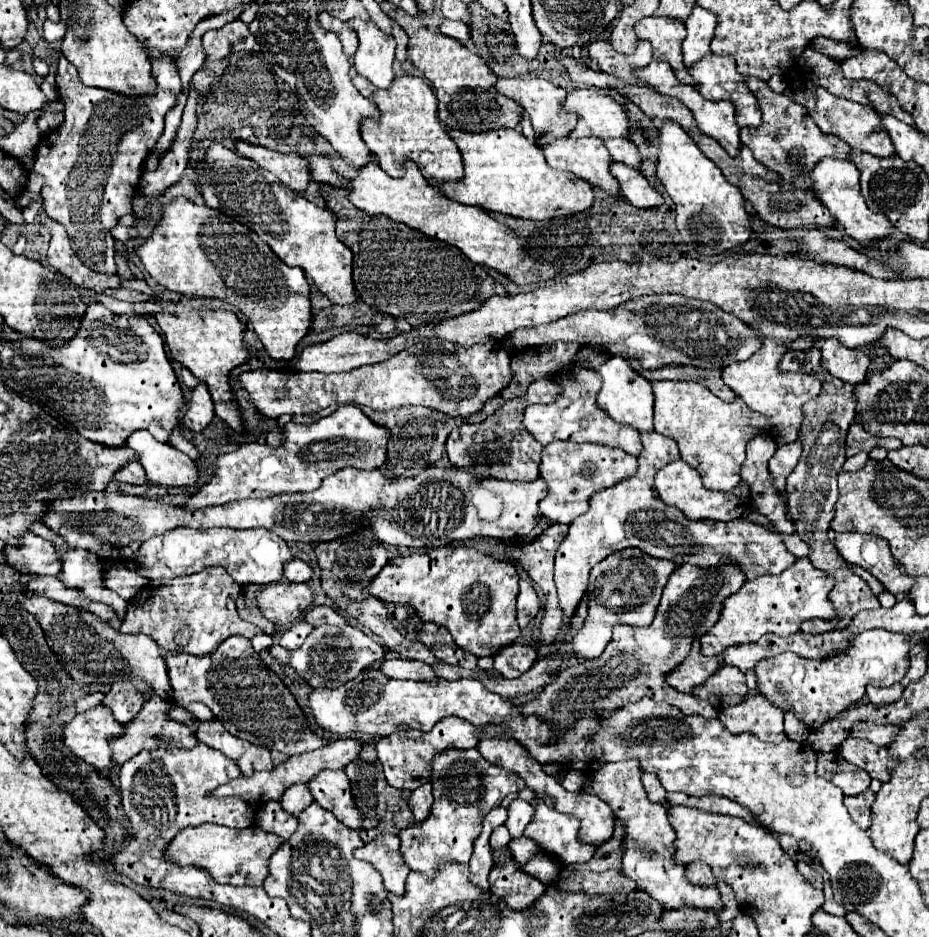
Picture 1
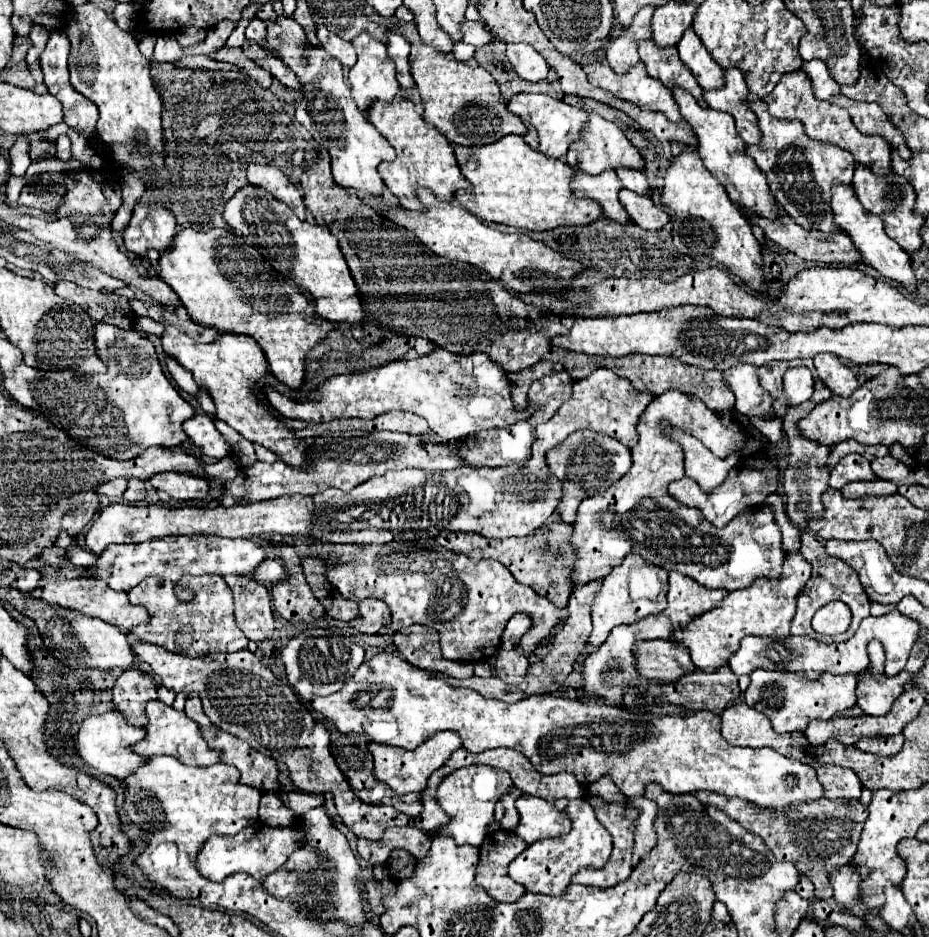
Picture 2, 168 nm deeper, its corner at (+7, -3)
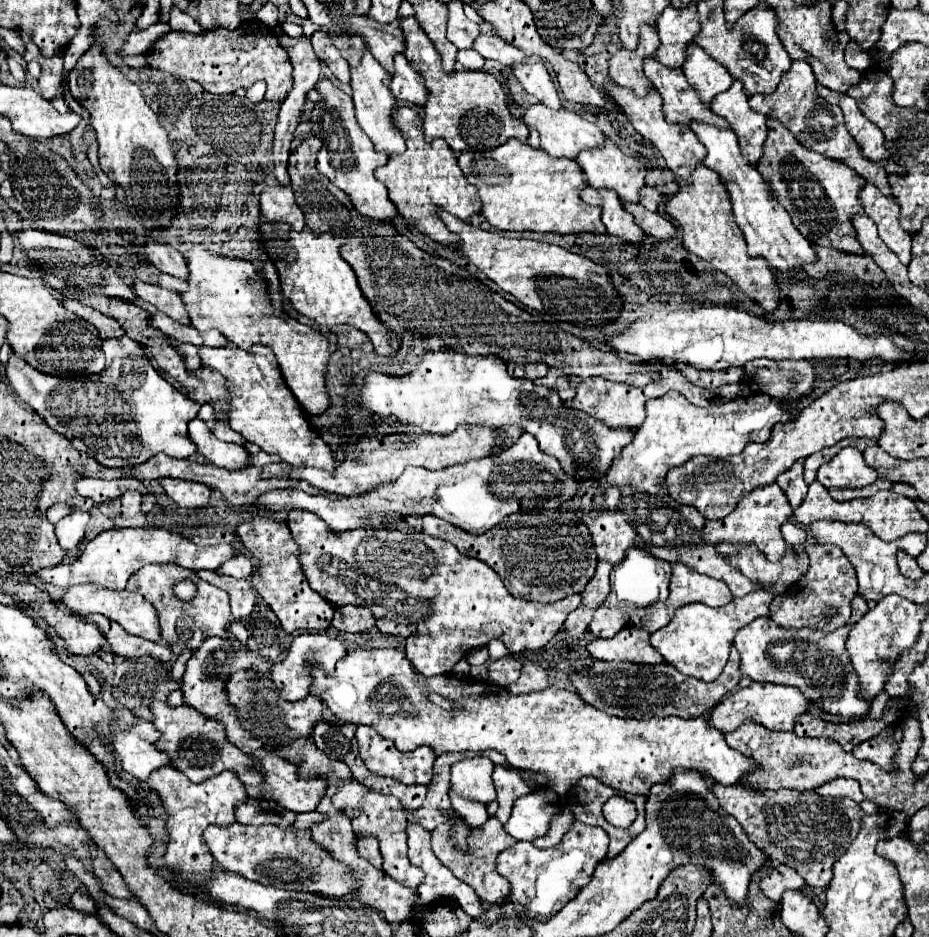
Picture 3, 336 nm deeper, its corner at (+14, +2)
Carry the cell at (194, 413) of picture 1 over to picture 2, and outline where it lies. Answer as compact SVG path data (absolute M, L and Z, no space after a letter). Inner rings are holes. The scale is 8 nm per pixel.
M203 414L203 416L195 416L191 420L187 420L183 424L185 434L189 436L189 440L205 454L211 458L227 458L231 454L231 448L227 444L227 440L219 434L219 430L215 428L213 420Z

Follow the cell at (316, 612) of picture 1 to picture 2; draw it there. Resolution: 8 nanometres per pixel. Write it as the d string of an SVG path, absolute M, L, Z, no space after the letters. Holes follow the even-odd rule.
M223 578L235 596L235 620L249 640L269 640L273 634L273 612L269 590L249 578Z

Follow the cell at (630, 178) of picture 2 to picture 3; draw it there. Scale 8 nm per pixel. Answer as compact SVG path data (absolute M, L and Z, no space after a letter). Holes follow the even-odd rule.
M644 185L640 191L642 191L642 193L640 193L640 203L642 203L646 209L656 211L656 209L658 209L658 203L660 203L660 199L662 199L660 191L656 191L654 187L648 187L648 185Z

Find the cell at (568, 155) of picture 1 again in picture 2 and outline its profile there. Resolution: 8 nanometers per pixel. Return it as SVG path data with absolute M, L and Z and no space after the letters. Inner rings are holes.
M577 172L571 182L571 190L577 198L593 198L601 204L603 214L619 224L627 224L631 218L619 202L619 190L623 188L621 180L615 172L603 172L599 176L589 176L585 172Z

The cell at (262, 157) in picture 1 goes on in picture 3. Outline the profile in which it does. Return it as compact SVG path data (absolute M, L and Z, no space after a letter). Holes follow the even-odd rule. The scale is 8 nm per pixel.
M264 187L264 191L260 193L260 211L266 221L286 221L296 231L304 229L304 215L294 201L292 187Z

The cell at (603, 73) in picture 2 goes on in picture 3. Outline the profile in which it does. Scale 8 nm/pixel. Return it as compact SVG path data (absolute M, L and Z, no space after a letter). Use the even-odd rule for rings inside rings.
M606 81L604 85L604 91L608 91L608 95L620 105L620 109L628 115L628 119L632 121L634 129L644 137L648 139L650 143L654 143L658 147L658 151L662 153L662 157L666 159L666 167L674 171L674 175L680 177L680 181L686 181L690 175L692 175L692 169L704 159L704 145L700 145L700 141L696 139L696 135L686 127L686 125L680 125L680 123L668 123L664 119L664 113L662 113L662 101L660 101L660 95L656 93L656 89L648 89L648 95L646 97L638 97L632 89L628 87L620 87L612 81Z

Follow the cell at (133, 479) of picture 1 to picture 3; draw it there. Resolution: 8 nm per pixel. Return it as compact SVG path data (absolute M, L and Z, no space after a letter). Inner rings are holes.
M126 491L122 497L122 517L124 517L124 525L128 527L138 527L138 525L144 525L144 523L138 523L144 513L140 511L140 503L142 503L142 495L138 491Z

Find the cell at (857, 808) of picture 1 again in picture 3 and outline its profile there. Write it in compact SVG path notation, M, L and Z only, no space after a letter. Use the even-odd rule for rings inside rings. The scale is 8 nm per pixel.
M714 785L712 793L722 809L738 819L748 837L772 861L780 861L798 871L808 887L824 889L832 879L832 865L848 849L860 831L864 811L852 799L822 799L814 791L756 791L746 787Z

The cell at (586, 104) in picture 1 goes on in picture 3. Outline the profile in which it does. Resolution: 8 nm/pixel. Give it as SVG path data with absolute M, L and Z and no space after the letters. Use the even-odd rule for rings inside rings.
M606 137L604 145L598 149L580 151L576 163L582 167L588 185L614 189L620 201L638 201L646 167L634 157L626 157L612 139Z

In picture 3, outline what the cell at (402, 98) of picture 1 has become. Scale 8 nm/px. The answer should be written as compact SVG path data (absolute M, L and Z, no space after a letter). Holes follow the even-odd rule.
M396 107L392 113L394 127L406 139L406 151L402 155L390 155L388 163L374 171L376 179L382 181L390 193L390 201L396 205L398 213L414 225L420 233L432 237L442 245L454 247L458 237L446 229L442 219L436 215L436 205L444 207L448 213L468 221L470 215L480 211L480 201L476 197L476 187L470 185L456 163L454 151L440 139L432 143L424 141L420 123L416 123L416 111L410 107Z

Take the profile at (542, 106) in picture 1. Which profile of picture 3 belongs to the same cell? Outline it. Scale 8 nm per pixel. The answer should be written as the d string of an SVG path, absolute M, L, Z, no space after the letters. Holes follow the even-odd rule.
M536 103L536 105L528 105L524 109L524 115L522 115L522 121L536 129L540 133L540 149L546 151L548 155L552 157L568 157L568 159L574 159L576 153L580 153L582 149L592 149L592 147L600 147L602 141L604 141L604 133L590 121L586 121L584 117L580 117L578 113L574 111L568 111L568 109L548 109L546 105L542 103Z

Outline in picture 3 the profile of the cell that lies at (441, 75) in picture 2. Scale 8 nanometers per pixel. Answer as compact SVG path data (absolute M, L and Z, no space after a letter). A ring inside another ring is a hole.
M426 47L424 55L410 55L410 65L424 79L426 85L426 103L424 103L424 119L422 129L426 141L442 137L454 151L478 151L492 149L502 145L504 141L516 137L526 141L528 127L516 119L506 109L506 95L490 73L484 71L452 71L446 73L442 67L442 59L434 47Z

